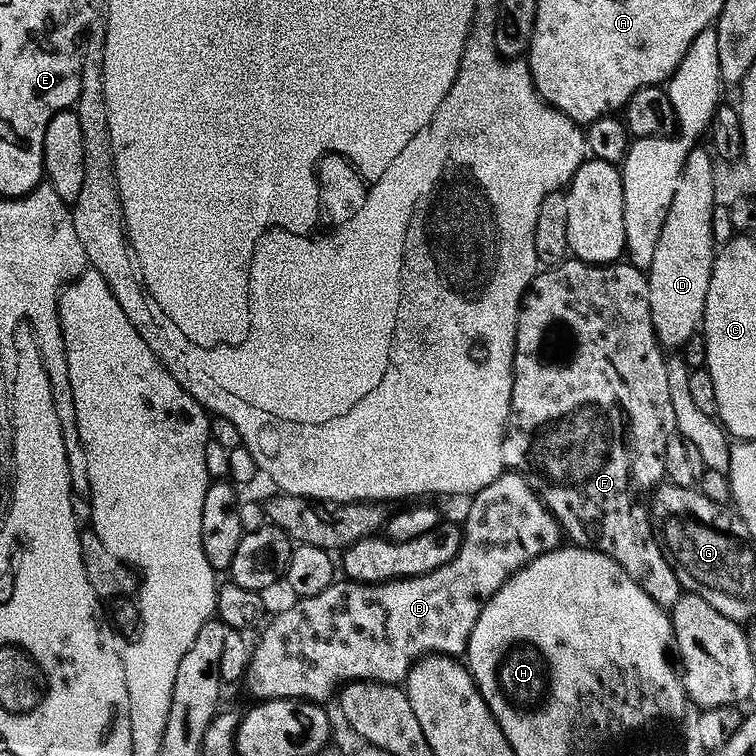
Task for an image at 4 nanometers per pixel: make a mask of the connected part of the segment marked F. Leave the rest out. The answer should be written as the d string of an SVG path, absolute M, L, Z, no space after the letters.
M572 258L558 268L541 271L532 281L527 296L522 301L520 319L516 321L516 367L512 387L512 416L508 419L508 429L502 442L504 467L509 472L520 473L531 484L533 491L543 501L544 507L558 518L563 535L568 536L577 548L586 548L608 556L630 574L658 602L658 606L670 610L681 596L685 595L675 567L666 555L661 541L653 527L646 522L645 509L636 505L636 499L645 492L651 493L657 486L665 483L666 452L672 436L677 435L674 402L670 399L670 374L665 349L656 338L654 319L651 318L650 286L648 277L641 269L633 268L631 263L621 262L611 266L581 264Z

